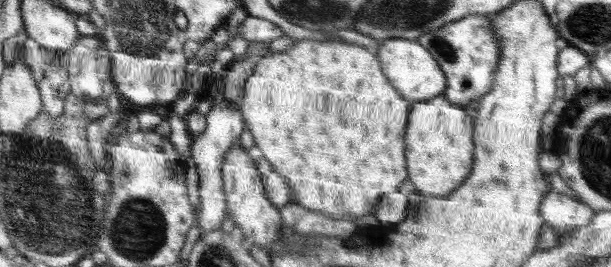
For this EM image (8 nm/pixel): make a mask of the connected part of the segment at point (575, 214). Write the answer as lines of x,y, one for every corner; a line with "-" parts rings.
549,190
542,198
538,213
545,224
563,235
578,226
589,224
595,214
584,202
556,190

